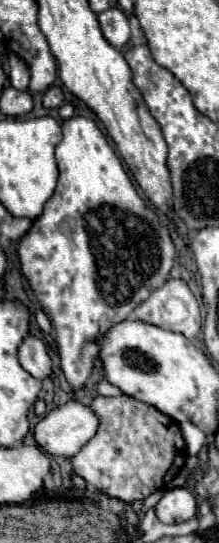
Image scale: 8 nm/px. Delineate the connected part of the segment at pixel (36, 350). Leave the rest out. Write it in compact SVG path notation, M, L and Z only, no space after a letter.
M27 335L19 345L19 363L25 371L29 371L37 379L45 379L51 375L51 359L41 339Z

